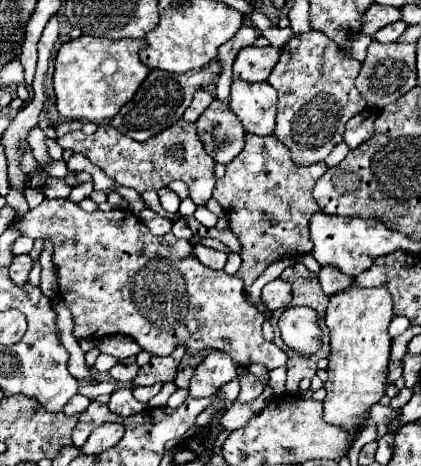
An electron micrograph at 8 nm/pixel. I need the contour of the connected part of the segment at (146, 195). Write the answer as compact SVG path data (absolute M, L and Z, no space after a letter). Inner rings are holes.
M146 191L142 195L142 200L146 203L147 207L156 213L158 213L160 216L173 220L175 215L173 214L167 214L164 209L161 207L159 202L159 196L157 191Z

